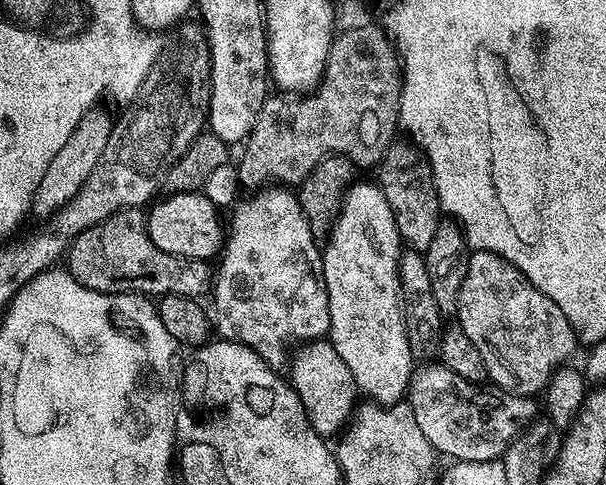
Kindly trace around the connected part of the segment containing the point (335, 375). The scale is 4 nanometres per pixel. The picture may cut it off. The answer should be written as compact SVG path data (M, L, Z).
M315 342L312 349L314 355L304 356L296 367L294 365L291 368L293 371L292 375L290 374L290 382L298 393L303 407L306 408L311 427L320 435L332 437L339 434L351 418L358 401L358 388L353 373L346 366L346 361L338 356L331 342Z

